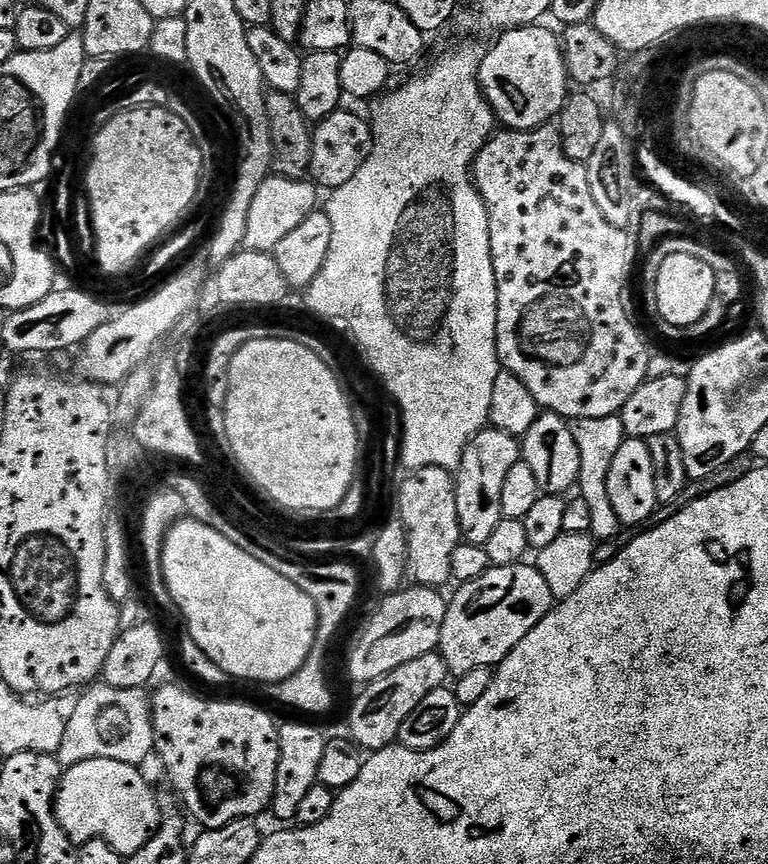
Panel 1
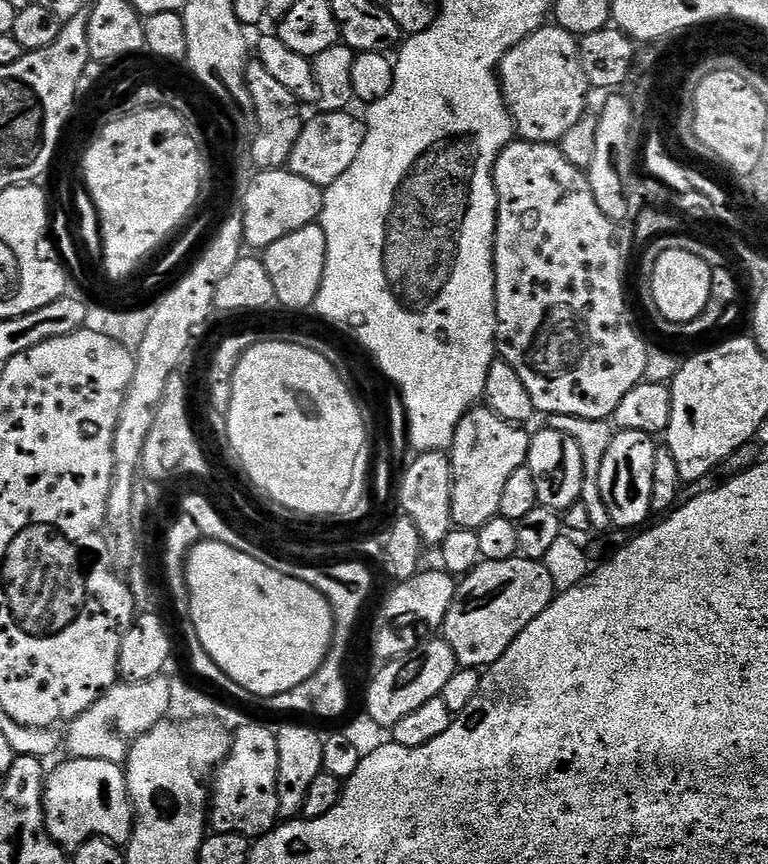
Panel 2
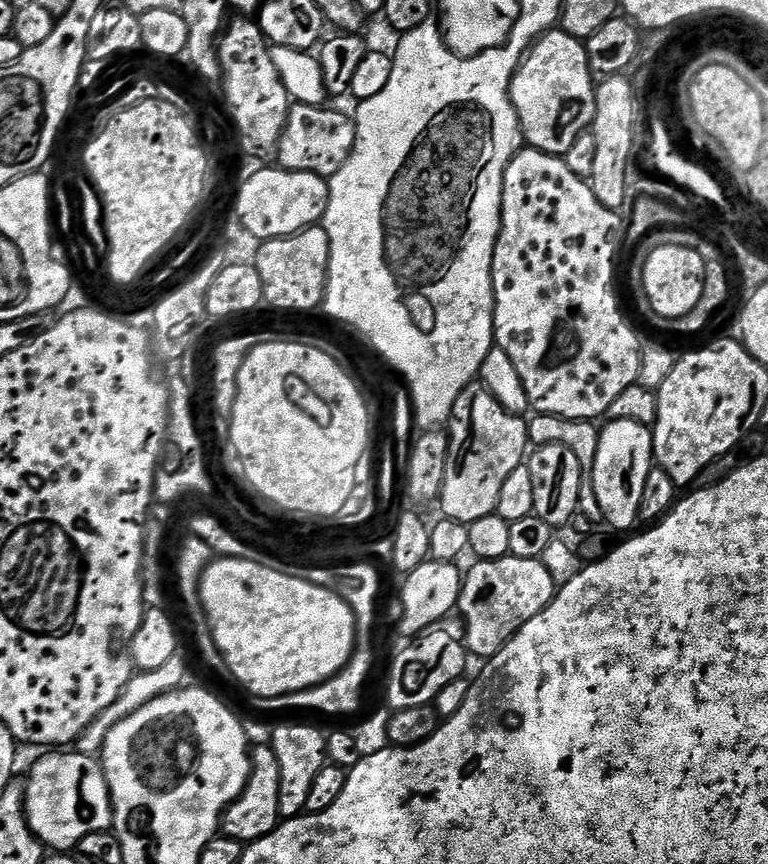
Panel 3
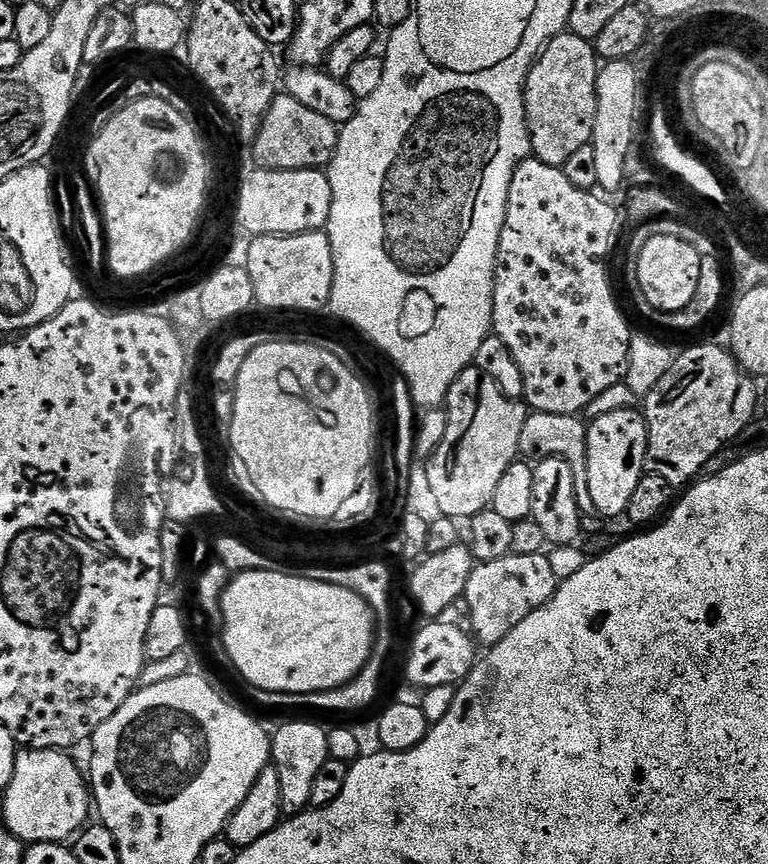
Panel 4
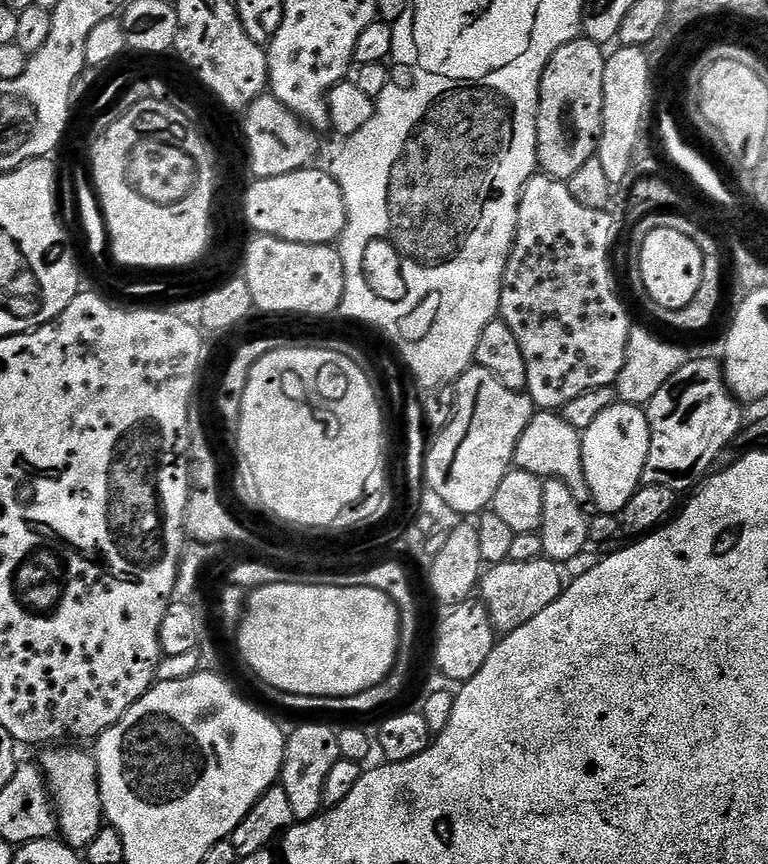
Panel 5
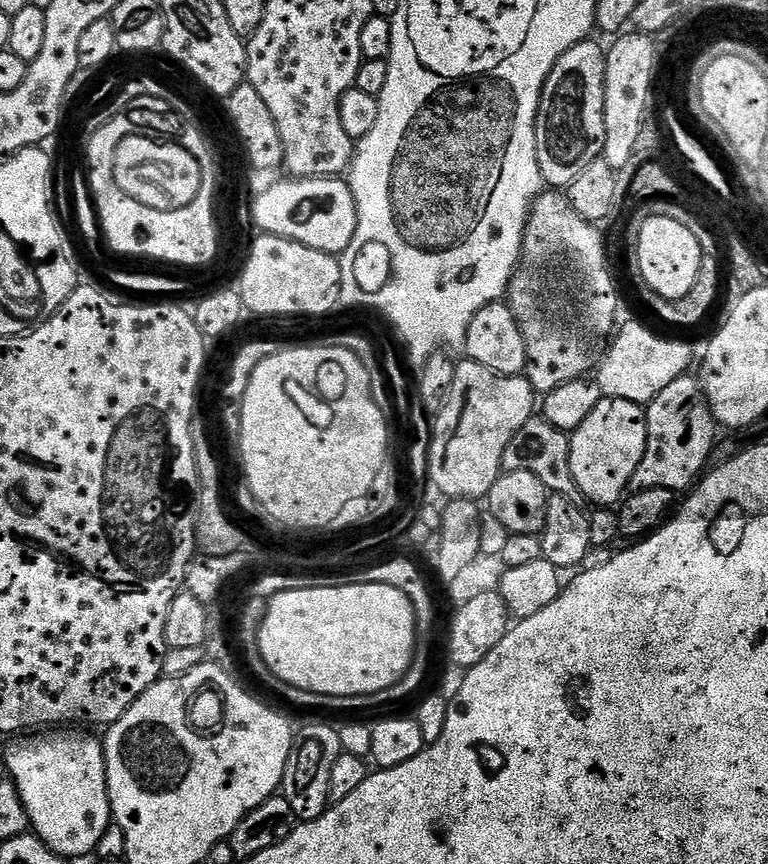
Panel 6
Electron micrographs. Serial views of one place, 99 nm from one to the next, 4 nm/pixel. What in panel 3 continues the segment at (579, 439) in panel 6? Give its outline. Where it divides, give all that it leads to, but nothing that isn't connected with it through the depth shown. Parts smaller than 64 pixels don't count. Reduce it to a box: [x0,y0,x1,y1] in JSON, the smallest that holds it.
[594,420,654,533]

